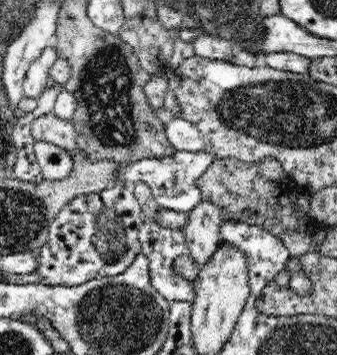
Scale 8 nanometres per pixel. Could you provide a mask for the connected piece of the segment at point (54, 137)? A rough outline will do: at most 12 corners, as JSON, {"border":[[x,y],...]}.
{"border":[[54,112],[28,126],[34,139],[68,149],[74,157],[78,144],[72,121]]}

